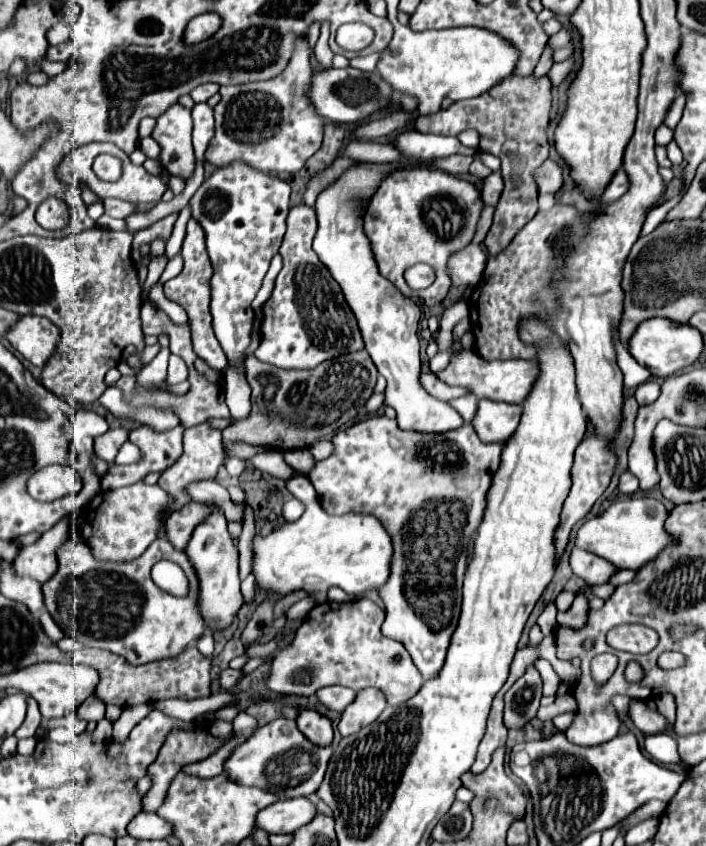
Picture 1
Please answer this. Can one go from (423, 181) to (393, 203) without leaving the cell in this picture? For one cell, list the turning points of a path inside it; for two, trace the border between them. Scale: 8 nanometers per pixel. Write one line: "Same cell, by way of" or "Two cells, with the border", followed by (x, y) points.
Same cell, by way of (412, 189), (389, 193)

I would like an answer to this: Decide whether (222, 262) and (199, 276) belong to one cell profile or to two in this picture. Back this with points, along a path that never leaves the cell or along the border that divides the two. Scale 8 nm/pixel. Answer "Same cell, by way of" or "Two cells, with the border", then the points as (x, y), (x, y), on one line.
Two cells, with the border (192, 218), (197, 219), (205, 231), (206, 247), (212, 267), (214, 268), (214, 274), (210, 281), (211, 322), (216, 339), (220, 342), (223, 352)

